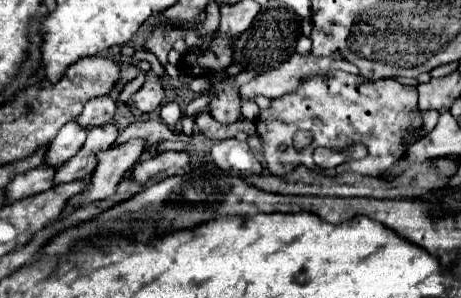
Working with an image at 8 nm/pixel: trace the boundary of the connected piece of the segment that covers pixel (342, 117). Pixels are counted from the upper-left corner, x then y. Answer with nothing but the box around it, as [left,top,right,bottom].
[255,70,423,176]

